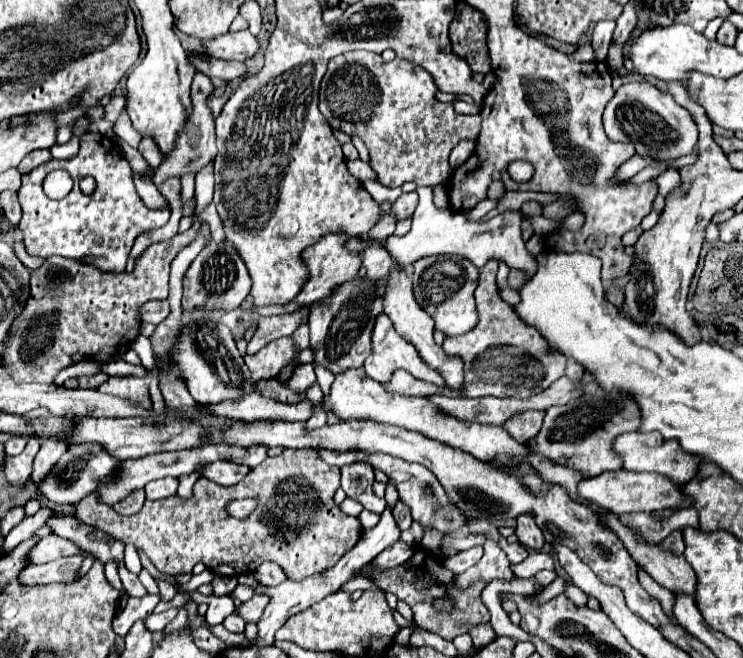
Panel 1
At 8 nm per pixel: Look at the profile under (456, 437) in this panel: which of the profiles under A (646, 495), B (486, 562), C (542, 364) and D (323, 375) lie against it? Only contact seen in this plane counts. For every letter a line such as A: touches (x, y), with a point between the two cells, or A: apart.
A: touches (576, 490)
B: apart
C: touches (400, 394)
D: touches (330, 388)

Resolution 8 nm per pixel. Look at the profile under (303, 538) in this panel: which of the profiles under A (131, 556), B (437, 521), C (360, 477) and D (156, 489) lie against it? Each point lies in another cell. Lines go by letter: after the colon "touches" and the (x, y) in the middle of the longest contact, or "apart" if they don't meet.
A: touches (132, 545)
B: touches (325, 462)
C: touches (339, 477)
D: touches (160, 499)

